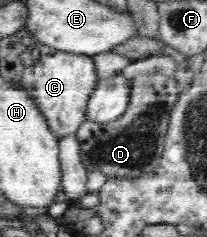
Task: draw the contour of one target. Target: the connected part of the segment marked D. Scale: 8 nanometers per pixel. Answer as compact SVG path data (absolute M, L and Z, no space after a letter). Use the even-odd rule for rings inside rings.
M143 73L133 79L130 106L126 112L116 120L101 123L102 130L96 130L96 121L87 116L77 130L82 145L81 159L88 169L101 169L107 177L122 176L136 178L137 176L152 172L164 159L164 144L170 110L176 102L180 86L175 76L159 73Z

